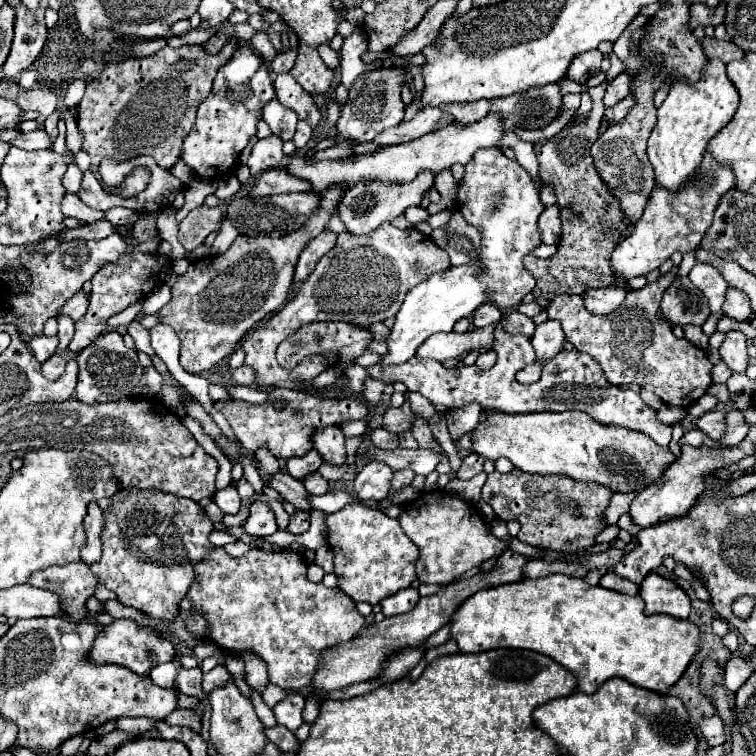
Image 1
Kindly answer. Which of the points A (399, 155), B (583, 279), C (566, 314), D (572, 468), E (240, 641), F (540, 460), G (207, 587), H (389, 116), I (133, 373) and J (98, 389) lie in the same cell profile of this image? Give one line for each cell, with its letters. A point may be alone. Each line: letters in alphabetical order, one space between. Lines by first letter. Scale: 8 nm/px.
A
B
C
D F
E G
H
I J

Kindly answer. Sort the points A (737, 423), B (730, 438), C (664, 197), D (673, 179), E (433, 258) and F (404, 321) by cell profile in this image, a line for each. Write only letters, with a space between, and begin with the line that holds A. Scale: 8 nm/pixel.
A B
C
D
E
F

